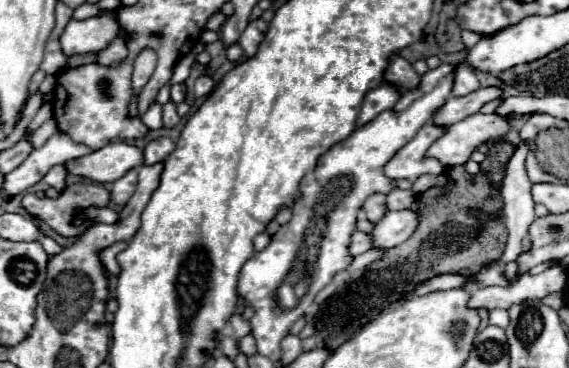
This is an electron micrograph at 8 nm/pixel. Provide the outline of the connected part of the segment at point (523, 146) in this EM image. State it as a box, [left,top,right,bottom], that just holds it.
[502,140,534,282]

